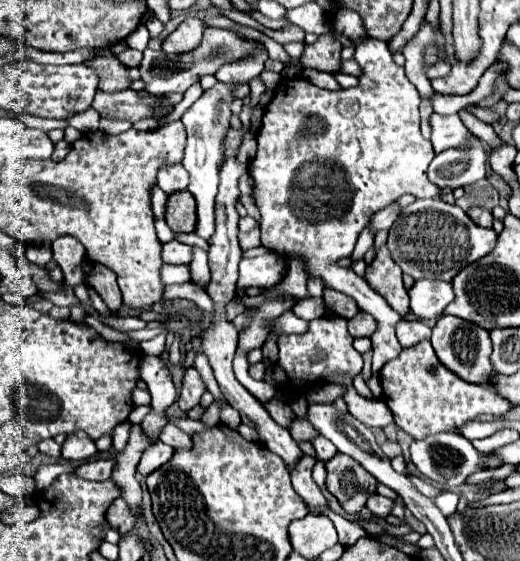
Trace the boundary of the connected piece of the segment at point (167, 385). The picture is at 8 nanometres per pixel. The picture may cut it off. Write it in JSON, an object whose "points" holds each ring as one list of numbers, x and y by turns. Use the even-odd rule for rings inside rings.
{"points":[[141,354,139,376,147,384,147,390,151,392,151,398,153,398,151,400,153,412,141,424,145,426,145,430,149,430,149,436,155,442,159,436,159,430,167,424,167,420,163,416,165,416,165,410,175,402,177,392,171,382,171,376,159,356]]}

